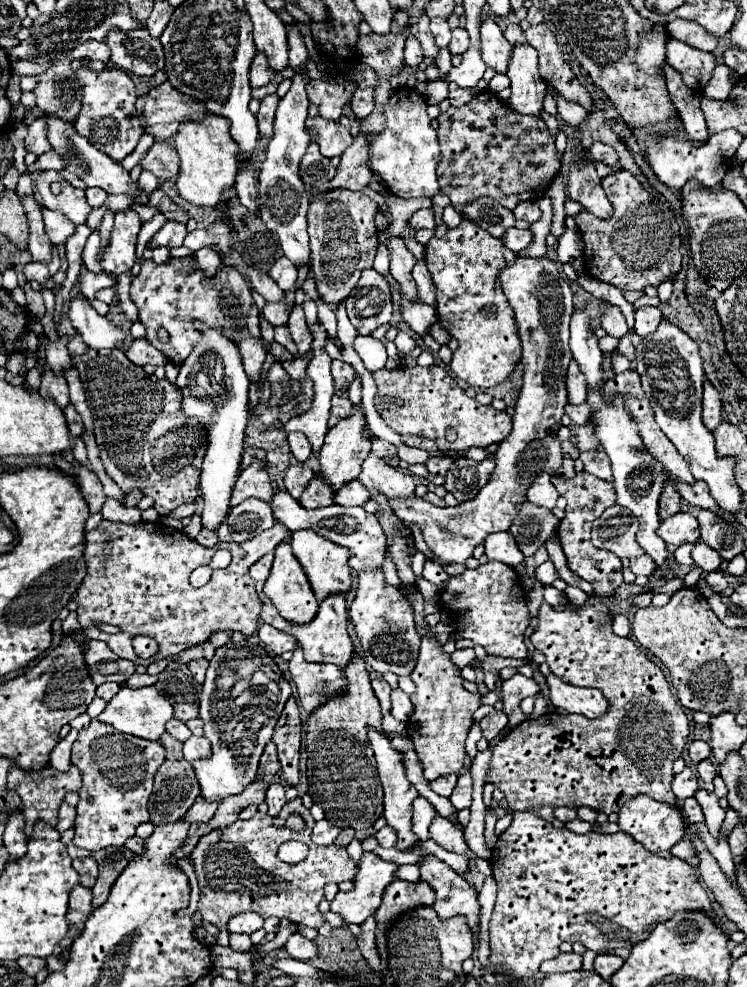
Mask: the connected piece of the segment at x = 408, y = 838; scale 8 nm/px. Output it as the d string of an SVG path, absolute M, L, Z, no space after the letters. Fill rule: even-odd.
M368 728L368 740L370 740L370 746L374 750L374 756L376 756L376 768L378 768L378 776L380 776L380 782L382 782L382 788L384 788L384 818L388 822L388 826L392 826L396 832L398 832L398 842L396 842L396 848L410 848L418 842L418 838L414 836L414 832L410 830L410 820L412 820L412 800L416 800L418 792L416 788L410 784L410 780L406 778L406 770L404 770L404 764L402 764L402 754L400 750L396 750L392 746L392 740L386 732L380 732L380 730L374 730L374 728Z

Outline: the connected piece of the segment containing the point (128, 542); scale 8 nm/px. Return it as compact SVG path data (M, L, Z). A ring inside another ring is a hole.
M102 520L96 530L86 534L84 560L88 572L76 594L78 622L88 638L104 640L118 656L142 666L202 644L216 630L240 630L242 634L250 636L258 626L262 602L248 568L266 552L274 550L276 544L280 544L288 534L290 530L276 522L270 530L260 532L248 542L218 542L214 548L204 548L190 540L184 532L162 522L140 522L132 526ZM104 540L112 542L112 554L108 558L102 556ZM218 548L230 550L230 566L214 570L212 580L206 586L194 588L188 582L190 572L198 566L210 564L210 558ZM94 624L114 624L120 628L120 632L106 634ZM136 634L154 638L160 646L158 654L148 660L136 656L132 648L132 636Z

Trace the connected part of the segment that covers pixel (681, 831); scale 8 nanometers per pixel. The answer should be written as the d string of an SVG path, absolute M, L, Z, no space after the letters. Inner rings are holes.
M632 796L618 814L618 826L622 832L630 834L636 842L640 842L650 852L668 852L680 838L686 834L684 812L676 804L664 804L660 800L652 800L650 796Z

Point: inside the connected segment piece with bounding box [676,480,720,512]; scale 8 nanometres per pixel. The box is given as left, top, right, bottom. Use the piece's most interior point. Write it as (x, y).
(697, 493)

